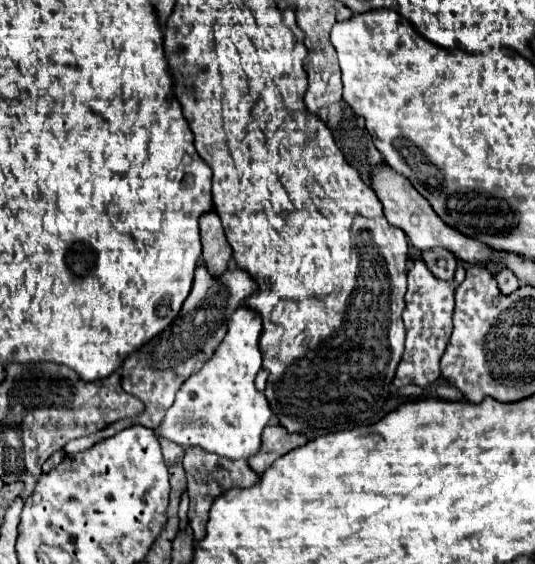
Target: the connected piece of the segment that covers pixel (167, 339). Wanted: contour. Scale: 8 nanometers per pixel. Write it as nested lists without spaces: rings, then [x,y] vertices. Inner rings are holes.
[[[199,262],[195,268],[195,282],[193,282],[191,294],[183,302],[179,318],[173,320],[173,324],[169,328],[165,328],[157,338],[153,338],[141,350],[137,350],[133,356],[129,356],[129,360],[125,360],[125,364],[123,364],[121,386],[125,392],[143,400],[145,412],[141,416],[137,416],[137,420],[113,422],[109,428],[103,428],[101,432],[95,432],[93,436],[71,440],[63,450],[67,454],[87,450],[87,448],[95,446],[97,442],[115,436],[117,432],[125,430],[131,424],[143,424],[147,428],[157,428],[165,416],[165,410],[169,410],[169,406],[173,404],[175,394],[179,392],[181,384],[211,360],[213,352],[217,350],[217,346],[221,344],[221,340],[227,334],[229,318],[255,292],[257,292],[257,282],[253,280],[253,276],[247,270],[235,268],[235,270],[225,270],[221,276],[213,276],[207,270],[207,264]]]

